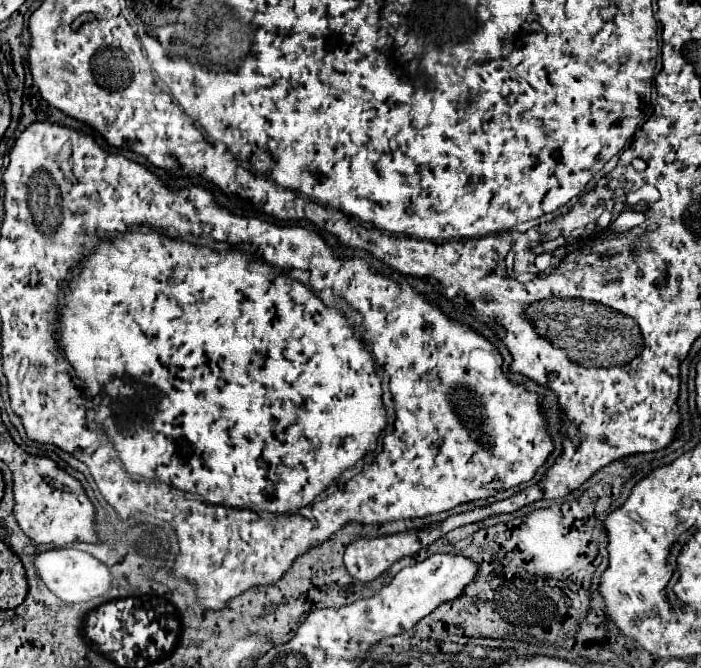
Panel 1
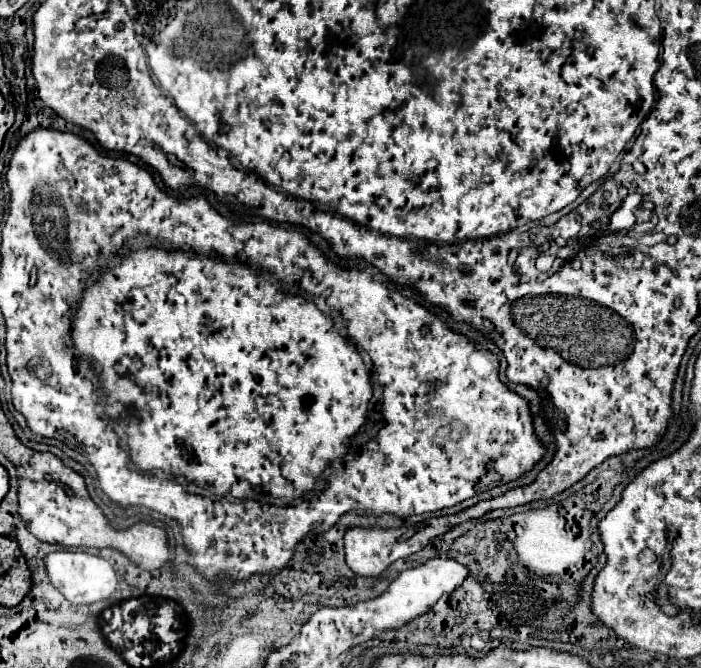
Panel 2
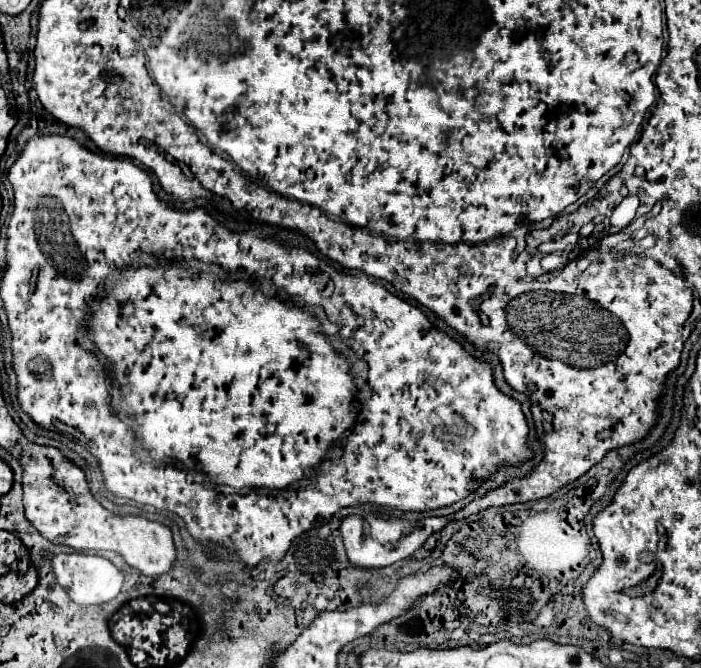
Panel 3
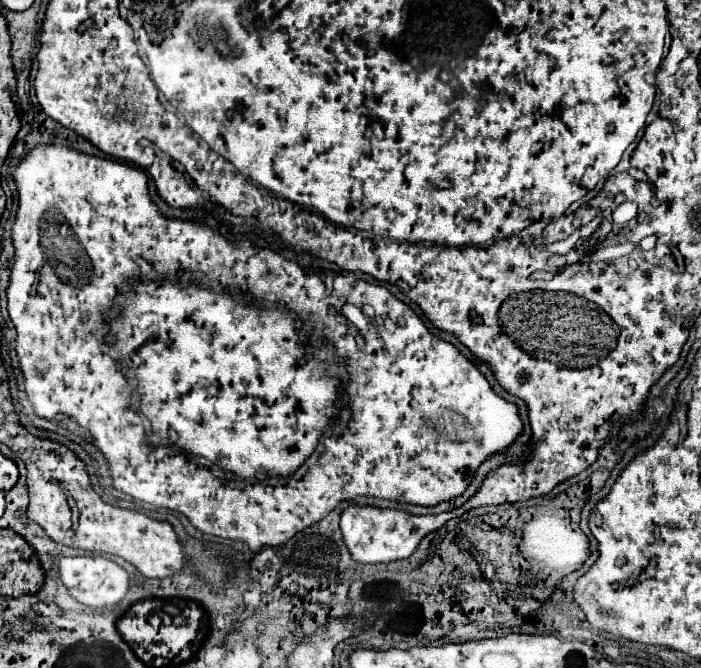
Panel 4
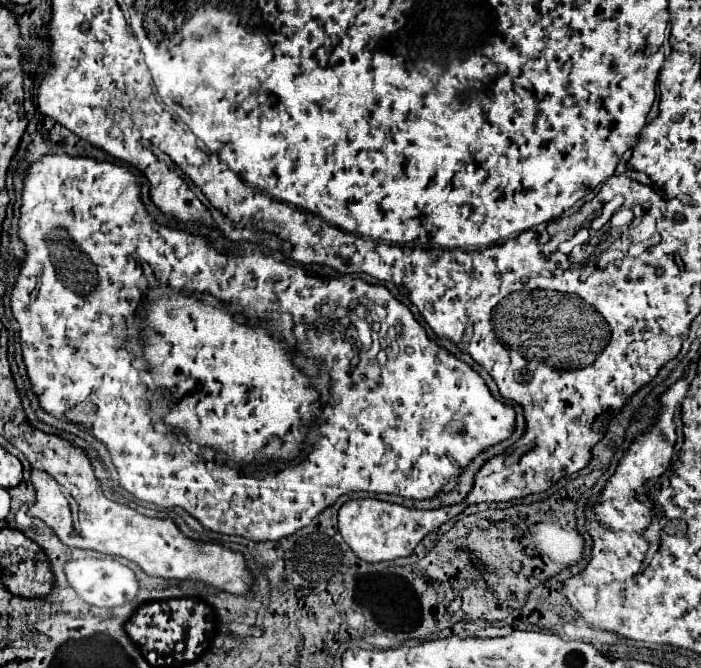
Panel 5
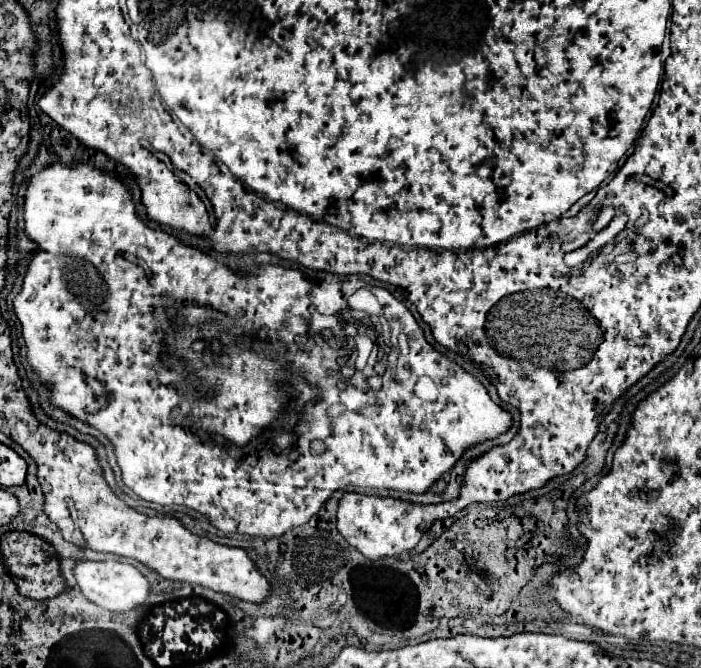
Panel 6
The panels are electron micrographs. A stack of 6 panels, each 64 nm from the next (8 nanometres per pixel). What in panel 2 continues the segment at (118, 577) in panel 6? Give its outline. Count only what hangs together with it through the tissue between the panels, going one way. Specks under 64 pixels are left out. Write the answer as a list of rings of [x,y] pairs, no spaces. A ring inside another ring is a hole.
[[[60,550],[60,552],[48,554],[48,558],[44,558],[44,562],[46,562],[50,582],[74,604],[94,604],[94,602],[106,600],[114,594],[114,590],[118,586],[118,574],[114,572],[112,564],[104,558],[88,554],[88,552]]]

